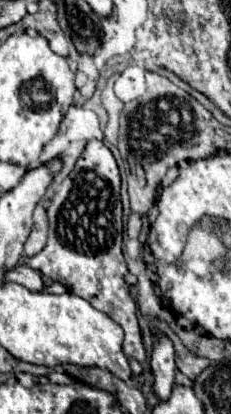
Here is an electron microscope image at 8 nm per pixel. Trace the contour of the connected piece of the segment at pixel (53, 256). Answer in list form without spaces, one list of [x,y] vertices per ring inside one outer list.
[[[91,140],[79,156],[75,170],[61,182],[59,192],[47,208],[49,238],[45,248],[27,260],[49,280],[61,282],[69,292],[91,302],[93,308],[105,312],[117,322],[123,332],[123,352],[139,362],[145,362],[145,348],[137,324],[137,304],[129,296],[129,286],[123,280],[127,264],[121,252],[121,200],[119,200],[119,168],[111,150]]]

